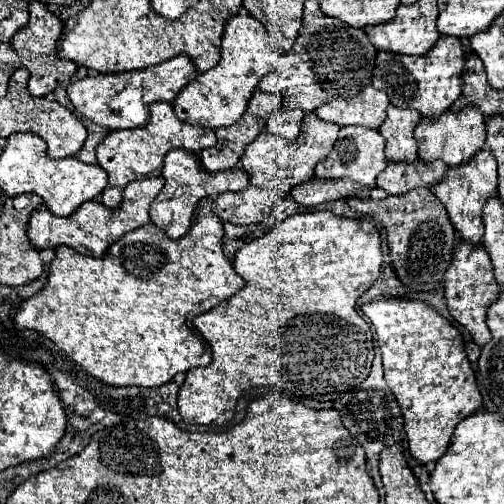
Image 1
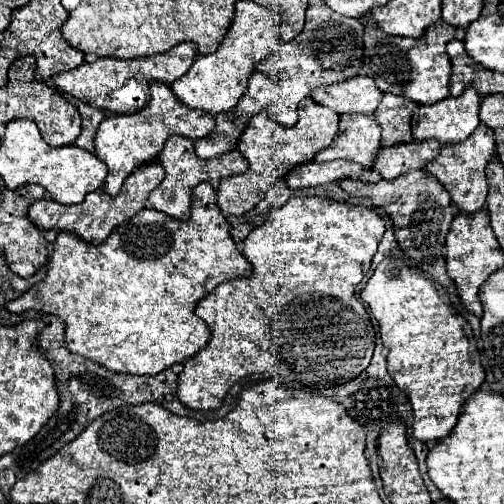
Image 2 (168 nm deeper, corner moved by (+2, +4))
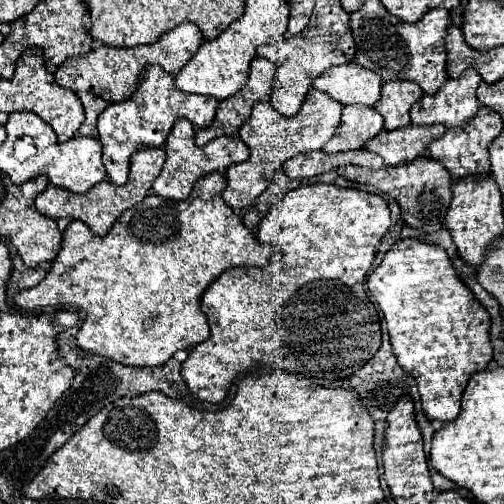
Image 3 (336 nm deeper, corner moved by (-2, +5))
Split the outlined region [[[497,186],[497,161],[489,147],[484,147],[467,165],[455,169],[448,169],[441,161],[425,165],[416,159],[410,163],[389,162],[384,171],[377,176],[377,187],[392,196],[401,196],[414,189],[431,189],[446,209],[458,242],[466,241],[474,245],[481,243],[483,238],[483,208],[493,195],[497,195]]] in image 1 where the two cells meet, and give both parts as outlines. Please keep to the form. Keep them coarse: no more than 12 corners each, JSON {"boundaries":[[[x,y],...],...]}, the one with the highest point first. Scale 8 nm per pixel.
{"boundaries":[[[484,147],[432,187],[458,242],[481,243],[483,208],[497,195]],[[441,161],[389,162],[377,187],[392,196],[432,189],[446,177]]]}

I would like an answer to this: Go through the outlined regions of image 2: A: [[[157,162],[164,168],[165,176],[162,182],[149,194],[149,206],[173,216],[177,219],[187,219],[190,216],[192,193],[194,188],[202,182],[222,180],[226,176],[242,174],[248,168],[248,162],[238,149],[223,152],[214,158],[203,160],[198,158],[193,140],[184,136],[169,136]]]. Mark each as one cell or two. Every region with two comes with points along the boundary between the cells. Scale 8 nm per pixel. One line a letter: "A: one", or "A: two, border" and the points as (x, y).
A: one

